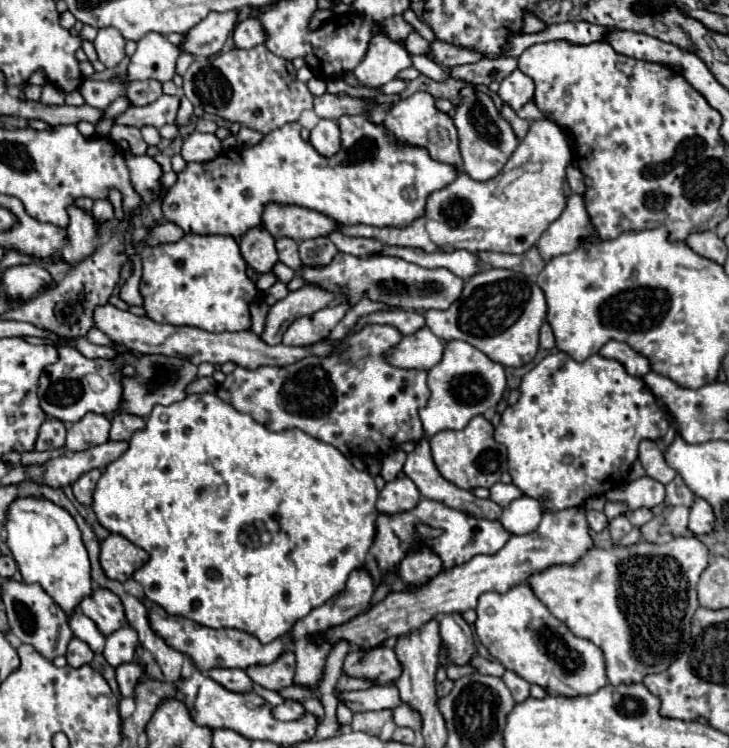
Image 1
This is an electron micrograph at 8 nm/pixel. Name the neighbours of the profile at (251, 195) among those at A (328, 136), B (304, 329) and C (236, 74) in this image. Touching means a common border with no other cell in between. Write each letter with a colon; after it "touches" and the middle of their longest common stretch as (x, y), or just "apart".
A: touches (332, 154)
B: apart
C: touches (281, 126)

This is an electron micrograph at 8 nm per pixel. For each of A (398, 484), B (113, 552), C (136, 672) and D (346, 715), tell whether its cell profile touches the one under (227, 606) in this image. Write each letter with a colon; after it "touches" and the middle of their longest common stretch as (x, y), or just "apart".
A: touches (375, 502)
B: touches (137, 546)
C: apart
D: apart

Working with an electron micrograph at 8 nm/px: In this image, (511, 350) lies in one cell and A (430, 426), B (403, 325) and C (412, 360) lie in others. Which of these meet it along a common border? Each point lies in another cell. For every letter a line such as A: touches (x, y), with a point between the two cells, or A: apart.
A: touches (479, 350)
B: touches (423, 318)
C: touches (433, 333)

